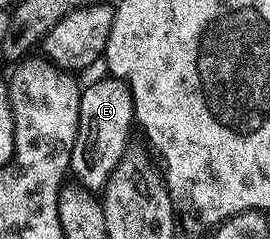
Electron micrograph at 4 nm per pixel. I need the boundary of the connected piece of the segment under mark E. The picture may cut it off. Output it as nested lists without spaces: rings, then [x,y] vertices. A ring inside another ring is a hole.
[[[107,76],[91,87],[81,88],[78,95],[78,127],[76,128],[76,140],[70,153],[69,173],[75,178],[77,185],[86,192],[100,192],[106,187],[108,176],[120,164],[120,160],[127,157],[126,141],[130,138],[130,126],[134,121],[134,101],[130,95],[130,88],[119,78]]]

